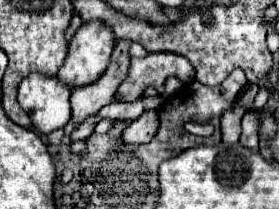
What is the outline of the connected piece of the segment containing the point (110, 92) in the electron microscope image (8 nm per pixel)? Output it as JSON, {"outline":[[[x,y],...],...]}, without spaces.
{"outline":[[[118,40],[116,48],[112,52],[112,62],[106,68],[106,72],[88,86],[72,88],[72,120],[76,122],[76,128],[90,116],[96,114],[100,108],[110,104],[114,100],[114,94],[118,86],[124,82],[130,66],[130,40]]]}

